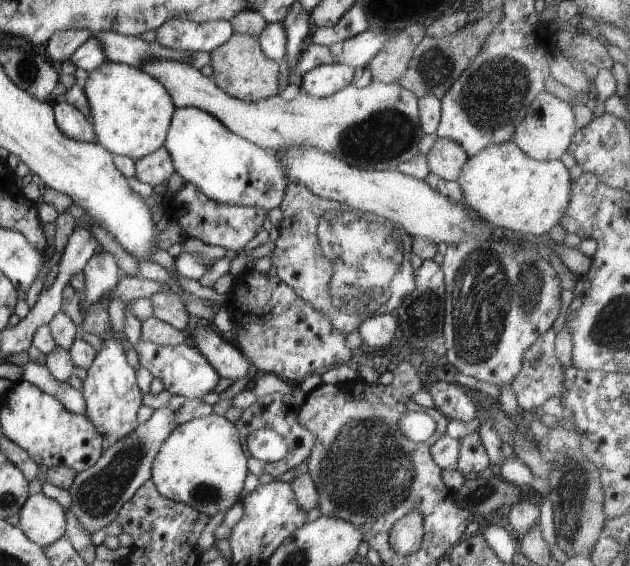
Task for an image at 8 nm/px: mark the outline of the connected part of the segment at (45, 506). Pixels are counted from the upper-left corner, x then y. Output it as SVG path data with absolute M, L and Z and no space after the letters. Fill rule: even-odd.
M43 493L31 495L21 506L17 526L33 544L47 547L65 534L65 507Z

